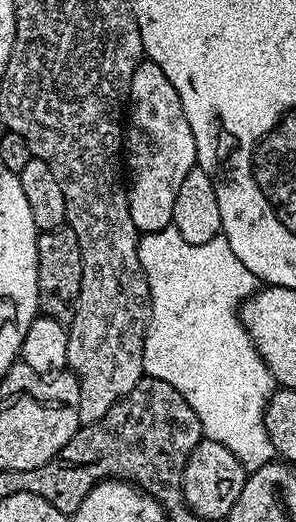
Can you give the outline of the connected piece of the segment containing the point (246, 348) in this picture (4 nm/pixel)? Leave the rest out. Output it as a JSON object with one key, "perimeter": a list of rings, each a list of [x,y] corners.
{"perimeter":[[[169,225],[161,231],[141,234],[139,241],[138,257],[148,282],[150,304],[144,328],[144,375],[166,381],[174,389],[192,387],[189,405],[200,407],[200,411],[236,411],[236,415],[244,415],[244,443],[260,443],[261,467],[273,462],[274,448],[265,435],[266,408],[274,394],[274,380],[234,307],[232,311],[232,299],[247,296],[257,286],[256,276],[234,257],[234,249],[222,237],[206,241],[206,245],[190,245],[190,241],[182,241],[176,227]]]}

